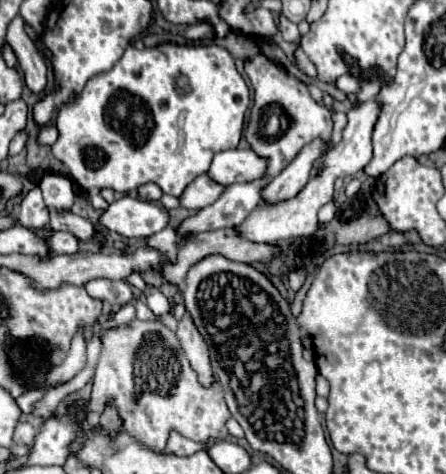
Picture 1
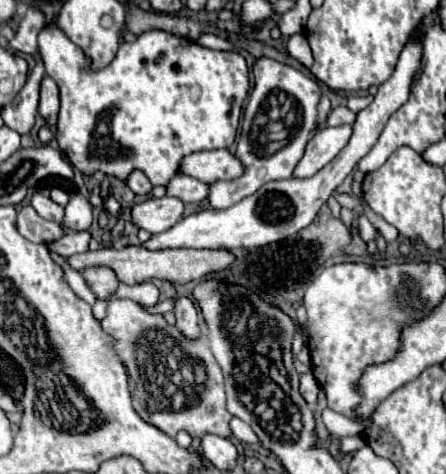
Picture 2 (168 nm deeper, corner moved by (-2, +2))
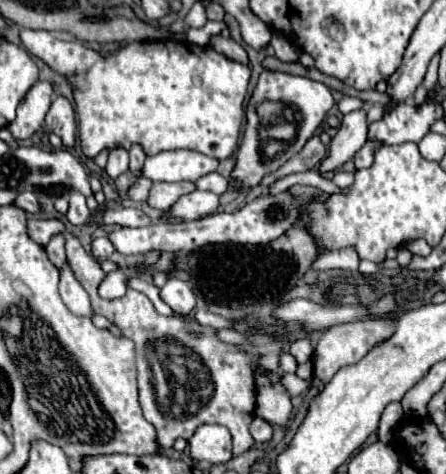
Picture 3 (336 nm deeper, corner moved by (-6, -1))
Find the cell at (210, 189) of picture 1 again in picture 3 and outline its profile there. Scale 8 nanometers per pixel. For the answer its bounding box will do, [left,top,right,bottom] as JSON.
[149,182,195,210]

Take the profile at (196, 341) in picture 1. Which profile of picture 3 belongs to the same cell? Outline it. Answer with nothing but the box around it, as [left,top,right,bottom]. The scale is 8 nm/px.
[161,278,195,316]

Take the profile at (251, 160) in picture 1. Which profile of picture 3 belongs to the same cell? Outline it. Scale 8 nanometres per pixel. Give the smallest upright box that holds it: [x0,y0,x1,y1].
[143,150,219,182]

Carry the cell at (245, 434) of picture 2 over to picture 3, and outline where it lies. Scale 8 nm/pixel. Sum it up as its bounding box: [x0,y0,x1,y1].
[249,418,273,444]

